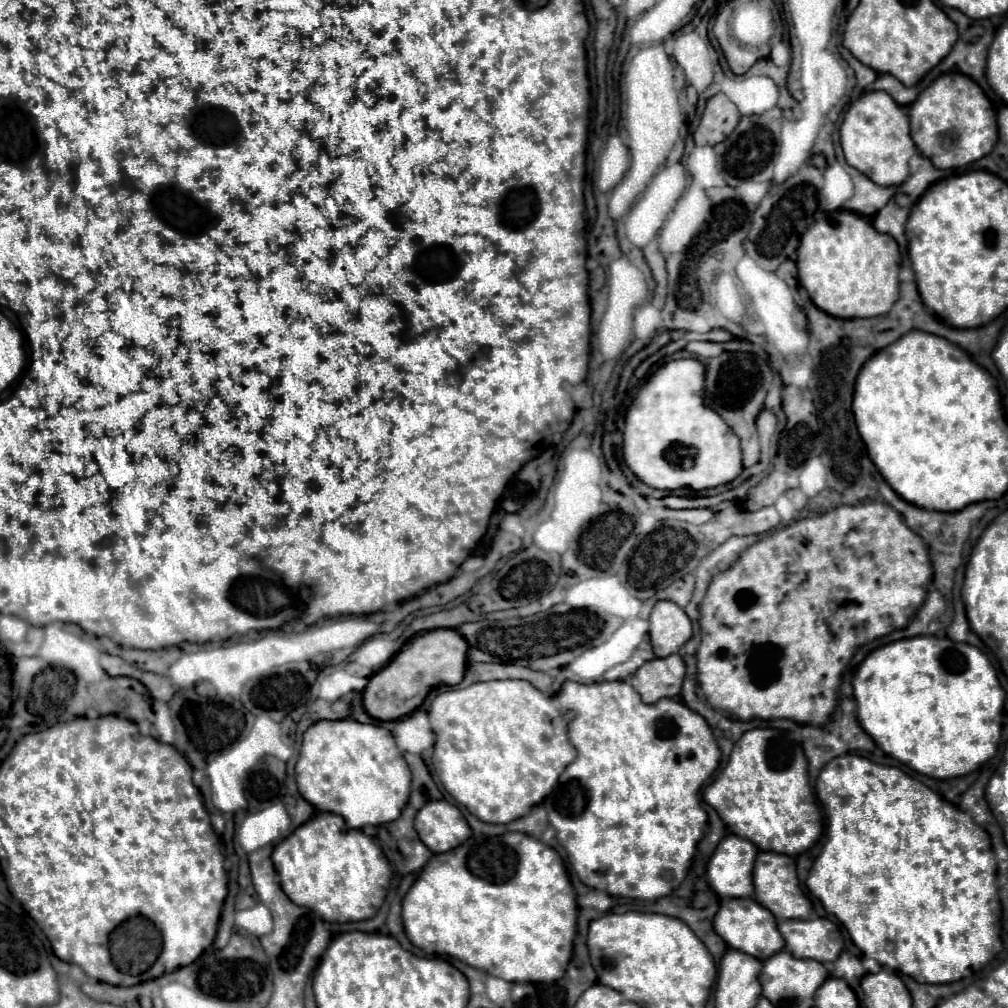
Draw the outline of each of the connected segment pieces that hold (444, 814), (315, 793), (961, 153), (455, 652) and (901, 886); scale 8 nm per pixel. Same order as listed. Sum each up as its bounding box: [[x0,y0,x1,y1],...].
[[414,800,472,854],[296,718,410,828],[910,72,998,170],[364,628,466,720],[806,754,1002,984]]

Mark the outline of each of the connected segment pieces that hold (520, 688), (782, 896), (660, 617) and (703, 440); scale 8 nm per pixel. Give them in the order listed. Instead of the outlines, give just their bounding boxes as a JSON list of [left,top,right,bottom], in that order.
[[428,680,576,824],[754,852,812,920],[650,600,692,658],[624,360,742,490]]

